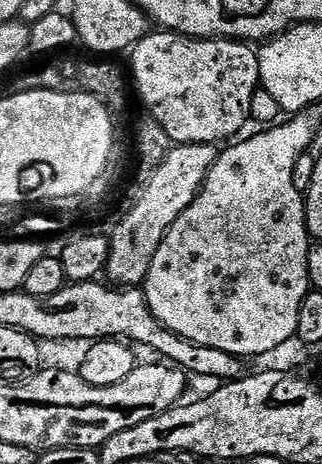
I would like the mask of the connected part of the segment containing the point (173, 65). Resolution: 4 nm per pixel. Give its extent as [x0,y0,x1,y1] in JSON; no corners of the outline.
[129,30,260,144]

